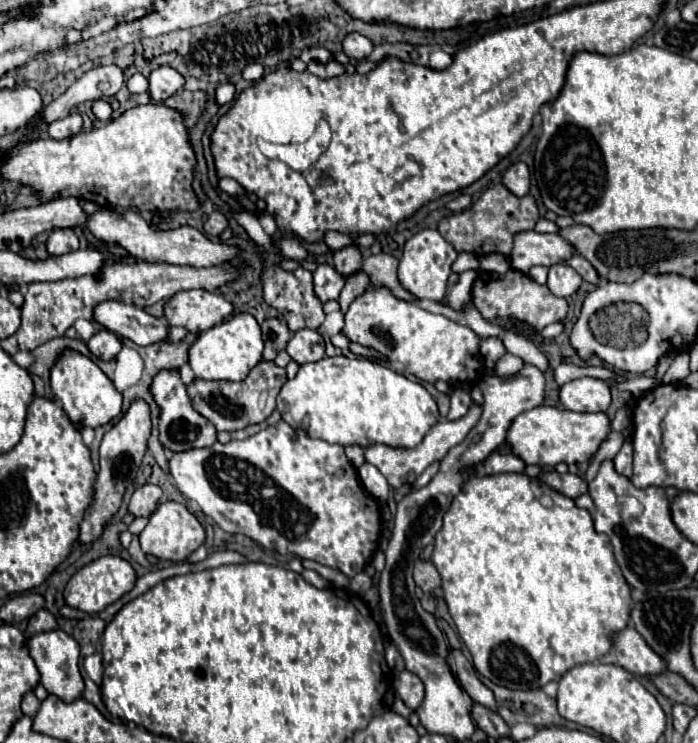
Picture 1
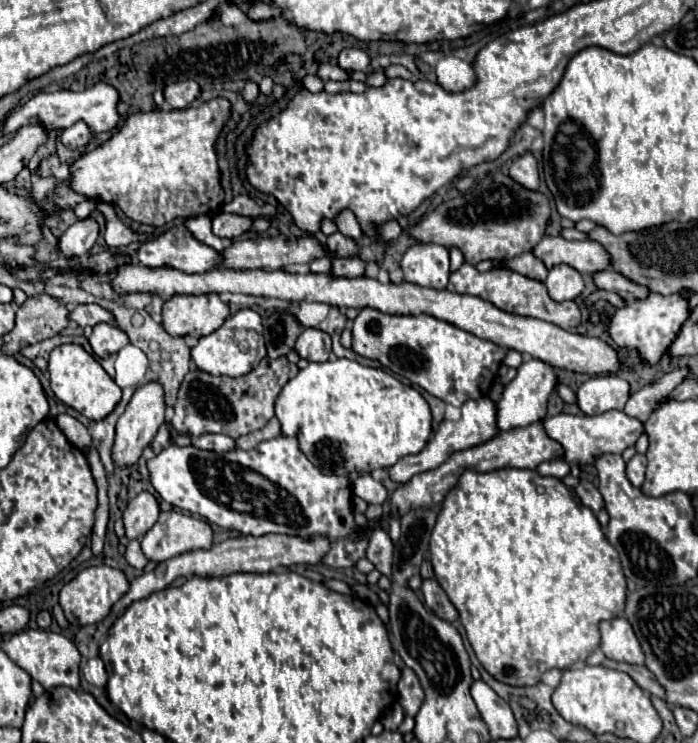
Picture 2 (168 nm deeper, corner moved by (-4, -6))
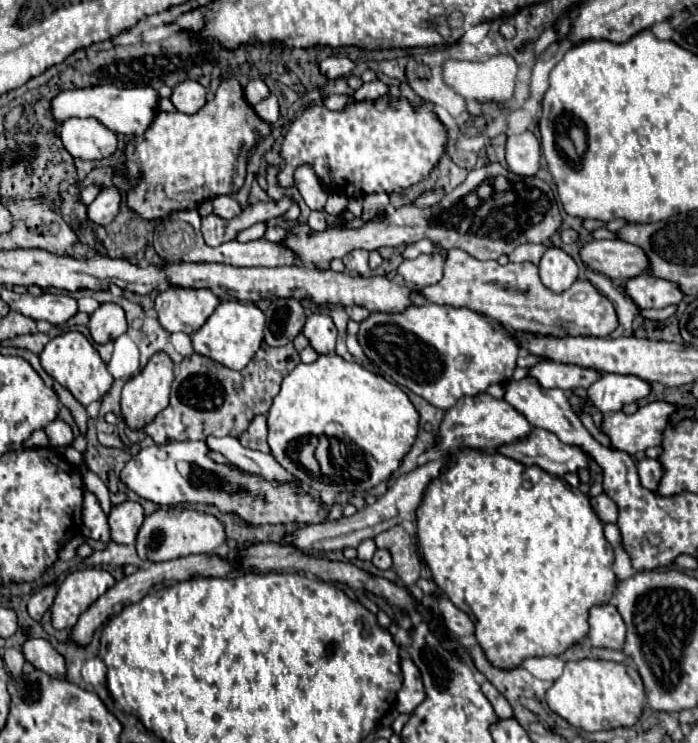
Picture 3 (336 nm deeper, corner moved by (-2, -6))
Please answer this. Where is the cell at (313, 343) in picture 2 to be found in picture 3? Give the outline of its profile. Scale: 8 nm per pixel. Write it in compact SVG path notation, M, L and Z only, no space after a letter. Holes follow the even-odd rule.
M322 313L310 315L308 321L306 321L306 325L304 325L304 331L302 331L302 333L308 337L310 345L312 345L318 353L326 355L326 353L334 351L336 335L338 335L338 333L336 333L336 325L334 325L332 317L322 315Z

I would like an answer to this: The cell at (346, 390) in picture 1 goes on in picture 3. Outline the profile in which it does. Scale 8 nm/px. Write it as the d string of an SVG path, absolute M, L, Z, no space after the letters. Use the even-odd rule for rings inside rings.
M320 355L318 361L310 365L296 365L292 373L288 373L282 381L280 393L274 397L272 407L268 411L268 445L272 457L298 481L304 481L314 491L334 491L334 493L350 493L350 495L366 495L378 483L386 481L392 471L398 469L402 457L410 451L418 433L418 413L410 403L408 395L394 383L386 381L380 375L366 371L358 363L348 363L338 355ZM326 435L330 439L328 457L334 467L330 473L310 473L298 459L302 439Z

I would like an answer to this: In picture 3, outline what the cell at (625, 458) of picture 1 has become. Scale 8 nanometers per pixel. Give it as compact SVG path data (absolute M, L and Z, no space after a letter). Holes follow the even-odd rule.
M644 459L644 461L638 461L638 475L646 489L656 491L660 485L660 477L664 475L664 469L658 459Z

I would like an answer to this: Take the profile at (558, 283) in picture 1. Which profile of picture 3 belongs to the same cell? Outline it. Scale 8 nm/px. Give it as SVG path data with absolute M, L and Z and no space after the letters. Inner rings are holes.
M548 247L540 259L540 279L554 293L562 293L578 279L578 265L564 249Z

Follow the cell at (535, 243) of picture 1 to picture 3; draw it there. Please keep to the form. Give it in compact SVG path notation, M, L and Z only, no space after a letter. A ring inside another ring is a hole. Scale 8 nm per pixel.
M592 241L580 251L582 261L610 279L632 279L648 271L648 257L638 245L628 245L628 241Z

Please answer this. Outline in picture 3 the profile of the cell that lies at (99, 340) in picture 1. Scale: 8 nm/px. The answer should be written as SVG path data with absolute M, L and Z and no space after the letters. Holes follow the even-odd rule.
M102 303L92 315L88 323L90 335L96 343L108 343L126 333L126 317L124 309L116 303Z

